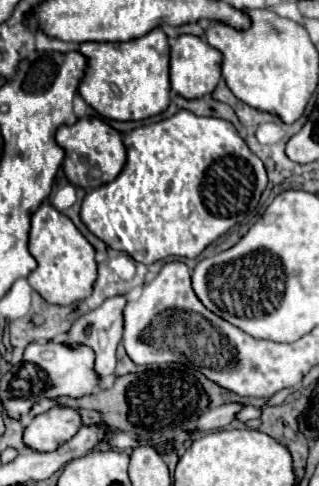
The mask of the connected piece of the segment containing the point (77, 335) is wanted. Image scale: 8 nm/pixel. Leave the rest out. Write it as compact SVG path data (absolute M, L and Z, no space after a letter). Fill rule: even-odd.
M123 294L107 298L99 308L81 316L65 340L71 344L87 344L95 350L95 370L101 378L115 370L115 348L123 338L125 304L127 298Z

